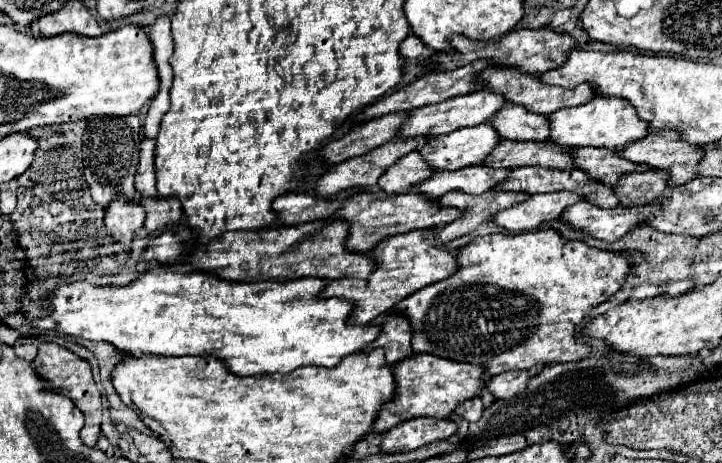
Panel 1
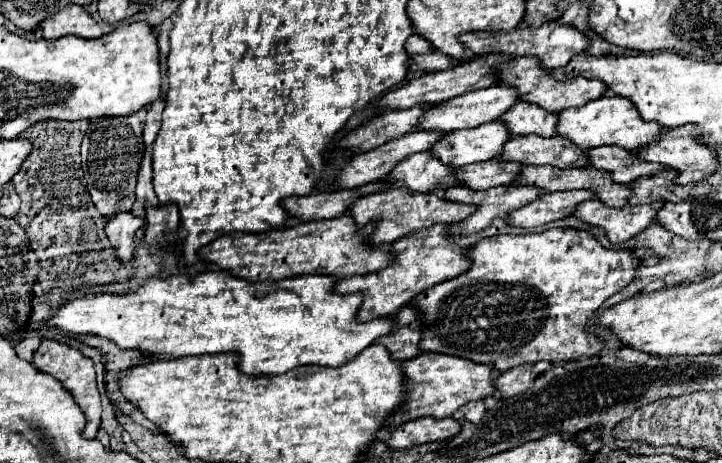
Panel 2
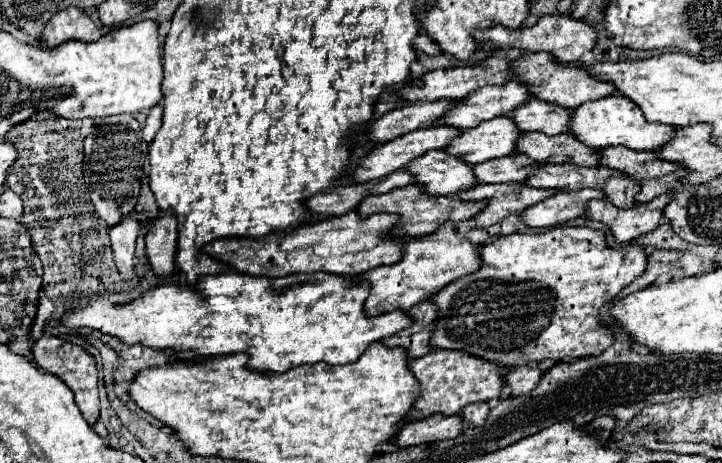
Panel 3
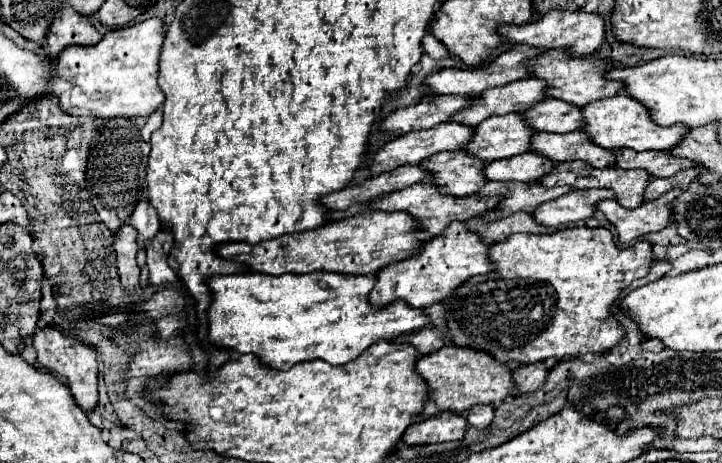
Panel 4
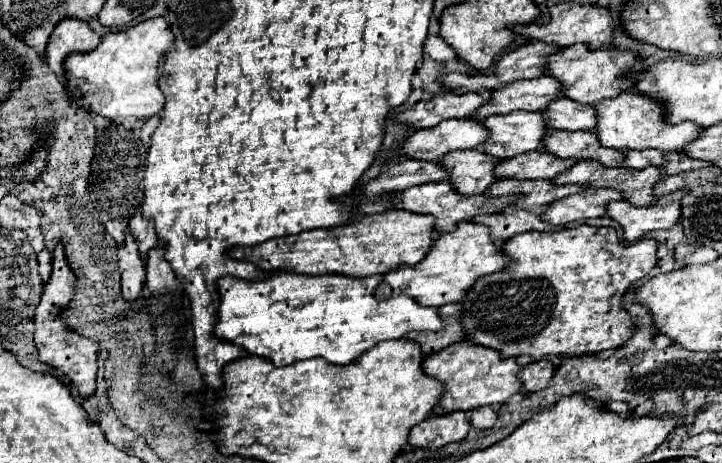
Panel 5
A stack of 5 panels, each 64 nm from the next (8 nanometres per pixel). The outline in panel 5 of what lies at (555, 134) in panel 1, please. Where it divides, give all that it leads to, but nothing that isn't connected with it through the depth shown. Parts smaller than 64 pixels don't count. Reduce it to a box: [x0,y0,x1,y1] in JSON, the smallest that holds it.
[594,92,700,150]

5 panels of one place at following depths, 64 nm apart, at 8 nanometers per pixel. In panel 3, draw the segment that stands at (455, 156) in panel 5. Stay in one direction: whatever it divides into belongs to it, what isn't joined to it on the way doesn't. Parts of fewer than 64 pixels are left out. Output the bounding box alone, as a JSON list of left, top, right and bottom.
[406,150,476,196]

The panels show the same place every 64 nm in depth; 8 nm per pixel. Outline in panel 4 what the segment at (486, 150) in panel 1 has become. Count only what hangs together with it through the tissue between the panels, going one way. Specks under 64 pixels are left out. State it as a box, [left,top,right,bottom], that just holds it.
[462,114,532,162]

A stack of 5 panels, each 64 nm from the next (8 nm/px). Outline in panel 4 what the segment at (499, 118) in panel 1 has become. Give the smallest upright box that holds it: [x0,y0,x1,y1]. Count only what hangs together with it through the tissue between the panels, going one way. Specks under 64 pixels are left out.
[522,100,580,134]

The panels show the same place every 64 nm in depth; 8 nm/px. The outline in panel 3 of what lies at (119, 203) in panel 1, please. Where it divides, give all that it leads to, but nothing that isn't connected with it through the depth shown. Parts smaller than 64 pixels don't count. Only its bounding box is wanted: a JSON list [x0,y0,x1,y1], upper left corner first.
[110,218,140,278]

